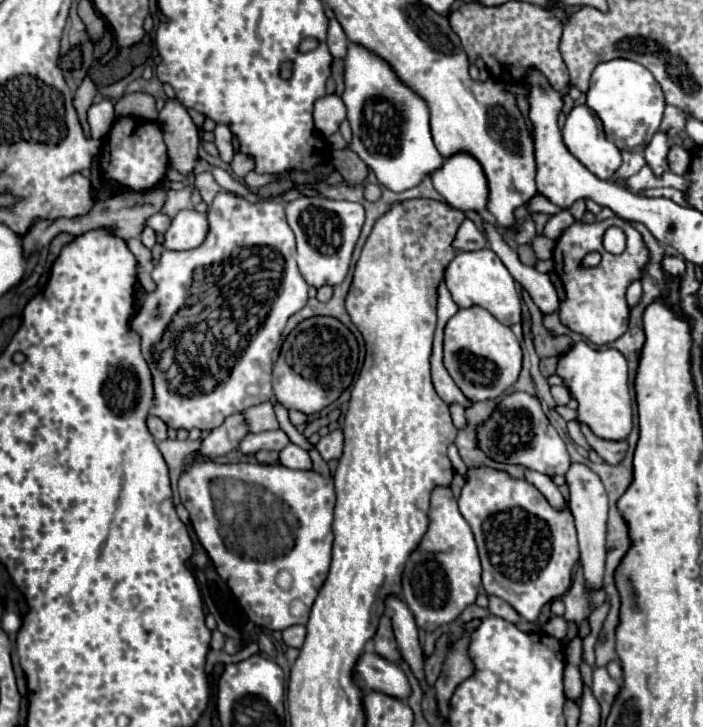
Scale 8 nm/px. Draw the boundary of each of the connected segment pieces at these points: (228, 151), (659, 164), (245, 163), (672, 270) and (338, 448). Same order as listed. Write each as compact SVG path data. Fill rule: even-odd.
M217 124L217 128L215 128L215 144L217 144L219 152L221 152L221 160L231 162L235 150L233 150L233 134L231 134L229 126Z
M657 132L645 148L645 160L653 168L655 174L661 174L667 168L667 152L669 152L669 138L663 132Z
M237 152L233 162L231 162L231 170L237 178L243 178L247 172L251 172L255 168L255 162L253 162L253 156L249 154L243 154L243 152Z
M665 256L663 270L669 276L683 276L685 274L685 260L681 256Z
M335 428L327 436L321 436L321 440L317 442L315 448L319 450L323 460L327 460L327 462L333 458L339 458L343 452L343 430Z

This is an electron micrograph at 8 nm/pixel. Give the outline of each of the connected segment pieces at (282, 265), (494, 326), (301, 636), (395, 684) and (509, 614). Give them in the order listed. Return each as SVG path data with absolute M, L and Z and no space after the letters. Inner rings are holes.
M219 192L207 212L207 218L209 234L199 248L183 252L163 252L159 264L153 268L151 274L157 282L157 290L145 296L145 302L133 320L133 330L141 334L141 350L153 372L155 400L151 406L151 414L161 418L173 430L213 430L221 426L227 416L271 400L271 354L283 334L289 316L299 312L309 298L309 284L301 276L295 262L295 234L287 224L283 204L275 200L261 200L253 204L237 194ZM191 296L201 296L201 310L207 310L207 316L203 318L203 322L207 322L207 336L203 336L203 346L195 346L195 352L193 346L177 346L177 352L167 352L175 336L169 326L175 314L187 304ZM195 374L211 374L215 382L213 392L199 390L199 382L193 382L193 392L189 392L189 378L195 378Z
M471 306L459 310L445 324L443 362L453 382L469 400L499 398L521 372L521 346L511 328L495 320L485 308Z
M291 626L287 630L283 630L283 642L287 646L293 646L293 648L301 648L305 640L305 626Z
M365 652L359 658L355 668L355 678L357 684L369 692L373 690L383 692L399 700L407 700L411 696L411 686L405 672L399 666L379 658L377 654Z
M489 596L489 612L493 616L499 616L499 618L511 622L511 624L517 624L521 620L521 616L505 600L501 600L497 596Z

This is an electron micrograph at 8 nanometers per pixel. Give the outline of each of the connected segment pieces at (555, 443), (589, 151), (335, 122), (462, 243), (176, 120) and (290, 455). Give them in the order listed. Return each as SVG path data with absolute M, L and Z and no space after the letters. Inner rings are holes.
M511 392L497 404L491 416L477 426L477 446L495 462L531 468L549 478L565 476L571 466L565 442L547 420L541 400L527 392Z
M585 104L575 106L571 110L571 114L567 116L567 122L563 126L563 140L565 140L565 146L569 148L569 152L601 180L611 180L613 174L617 172L617 168L623 162L621 160L621 150L611 140L607 140L597 114Z
M337 94L323 96L315 102L313 106L313 120L315 120L315 130L323 136L329 138L339 130L339 124L345 120L345 104Z
M465 220L457 230L457 236L453 240L453 250L467 252L467 250L481 250L485 246L487 246L487 240L479 232L479 228L471 220Z
M169 98L163 110L159 112L159 124L163 126L171 168L183 174L191 172L197 162L197 148L201 136L187 108L177 98Z
M289 444L279 452L279 462L287 468L297 468L297 470L311 470L311 458L307 454L307 450Z

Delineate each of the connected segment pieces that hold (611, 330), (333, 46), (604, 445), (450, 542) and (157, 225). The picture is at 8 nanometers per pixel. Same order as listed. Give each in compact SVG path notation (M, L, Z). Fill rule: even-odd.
M607 218L603 222L591 222L591 224L577 220L557 240L553 260L555 260L555 272L563 280L567 292L567 300L561 302L559 308L561 322L567 324L573 332L583 334L597 346L615 342L619 336L623 336L629 326L629 306L625 300L625 292L631 282L641 280L643 268L649 262L649 250L643 242L643 236L629 222L623 222L621 218ZM609 226L619 226L621 230L625 230L627 248L623 254L615 256L603 248L603 234ZM587 252L601 254L601 262L595 268L581 266L581 258Z
M333 18L329 22L329 32L327 32L327 46L329 46L329 52L333 54L333 58L343 58L347 54L347 36L341 28L341 24Z
M585 424L581 426L581 432L585 434L587 442L591 444L591 448L607 462L607 464L619 464L623 458L625 458L625 452L627 452L627 442L613 442L613 440L603 440L599 436L595 436Z
M439 486L431 494L429 530L405 564L403 600L411 608L419 628L435 630L455 622L455 618L475 602L480 585L481 563L471 526L461 516L453 492Z
M157 213L151 216L147 220L147 226L153 228L156 232L163 234L166 230L166 222L167 222L167 229L171 224L171 218L163 213Z

